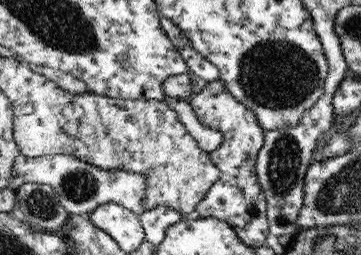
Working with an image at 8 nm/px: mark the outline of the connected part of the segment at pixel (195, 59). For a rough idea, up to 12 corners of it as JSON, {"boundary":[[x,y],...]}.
{"boundary":[[170,19],[162,27],[193,73],[206,83],[219,69],[191,46]]}

